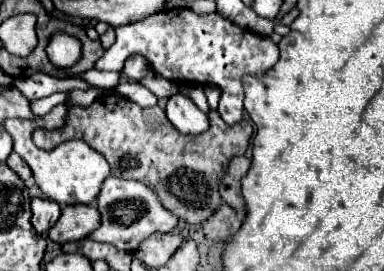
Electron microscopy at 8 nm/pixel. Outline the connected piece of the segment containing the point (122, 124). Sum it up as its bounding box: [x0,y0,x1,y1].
[34,92,252,226]

